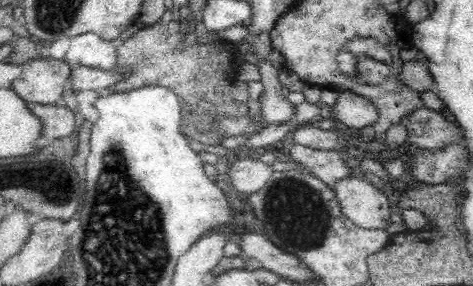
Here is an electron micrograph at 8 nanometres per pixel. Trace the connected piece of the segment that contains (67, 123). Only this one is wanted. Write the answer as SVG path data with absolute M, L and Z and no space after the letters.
M29 103L27 107L39 118L40 125L43 126L40 143L52 142L55 139L69 136L79 123L75 120L75 114L71 111L69 105L44 106Z

